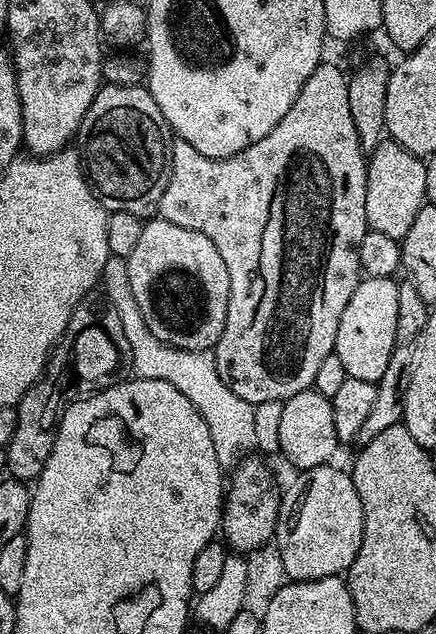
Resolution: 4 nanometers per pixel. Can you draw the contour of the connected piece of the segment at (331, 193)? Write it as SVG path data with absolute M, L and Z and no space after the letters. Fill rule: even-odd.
M321 63L314 71L314 75L310 75L310 79L306 79L306 87L302 87L302 91L298 91L298 99L294 99L294 107L290 107L290 111L286 111L286 115L282 115L278 127L274 127L274 131L270 131L270 135L265 135L262 139L258 139L258 143L250 143L250 147L238 151L238 155L230 155L229 157L202 155L202 151L194 151L194 147L190 147L190 143L179 139L173 140L170 146L168 182L166 183L166 191L162 191L162 199L160 200L158 213L163 220L174 223L178 227L186 227L190 231L198 231L198 235L206 235L206 239L210 239L210 243L214 243L214 247L218 247L218 255L222 255L222 263L226 263L226 275L230 275L230 303L226 311L226 327L222 327L222 339L218 339L214 354L216 356L218 375L221 376L223 383L226 387L234 391L239 398L244 399L246 403L250 403L255 407L261 407L261 405L266 404L267 401L283 403L287 401L288 398L298 395L303 389L311 389L314 383L314 375L317 373L322 359L326 359L326 355L330 355L335 350L336 336L338 335L338 319L342 319L342 311L346 311L346 303L350 303L350 295L354 295L354 291L362 279L360 260L358 259L358 243L362 243L362 235L366 235L369 231L368 220L366 219L367 178L368 163L366 160L366 150L358 143L358 131L354 131L354 118L350 116L348 77L338 66L328 65L328 63Z

